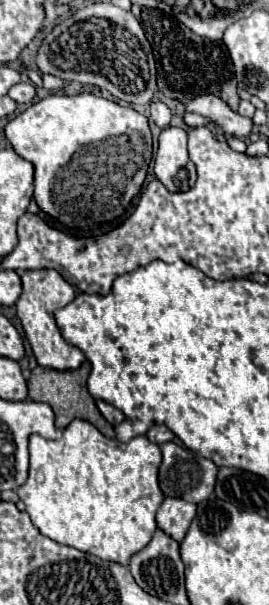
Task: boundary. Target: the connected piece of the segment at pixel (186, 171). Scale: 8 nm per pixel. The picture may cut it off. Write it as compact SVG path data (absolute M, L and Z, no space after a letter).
M163 128L153 170L171 192L183 192L195 184L197 172L187 154L187 132L183 128Z

